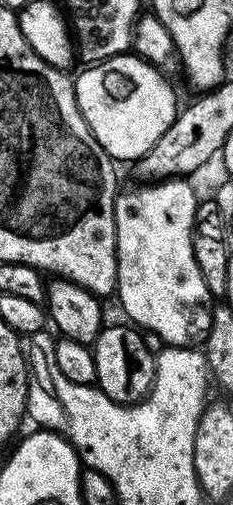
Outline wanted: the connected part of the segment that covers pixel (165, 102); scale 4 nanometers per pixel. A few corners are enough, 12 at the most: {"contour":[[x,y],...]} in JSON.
{"contour":[[123,55],[76,77],[115,162],[147,156],[179,114],[163,70]]}

